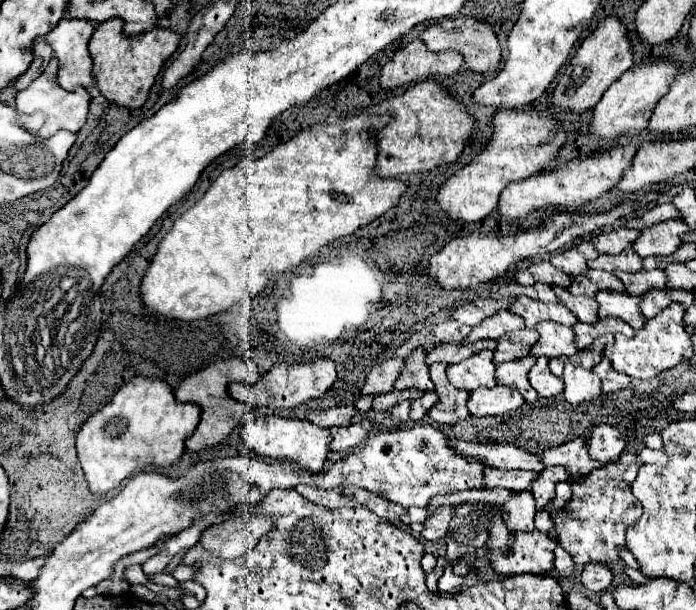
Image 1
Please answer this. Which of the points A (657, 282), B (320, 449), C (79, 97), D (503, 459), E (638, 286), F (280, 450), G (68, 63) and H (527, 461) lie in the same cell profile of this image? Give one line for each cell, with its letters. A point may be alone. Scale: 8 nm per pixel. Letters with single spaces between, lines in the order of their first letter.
A E
B F
C
D H
G

